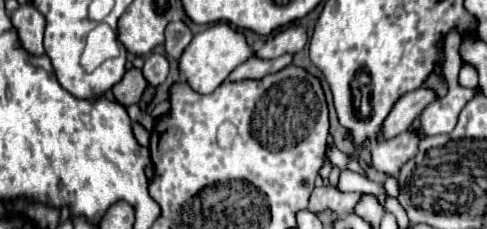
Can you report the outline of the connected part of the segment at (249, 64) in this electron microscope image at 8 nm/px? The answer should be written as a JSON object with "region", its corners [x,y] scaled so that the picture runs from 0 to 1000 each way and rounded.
{"region":[[[581,236],[573,253],[561,253],[561,262],[540,262],[540,253],[515,253],[507,262],[503,279],[495,279],[491,297],[483,297],[470,332],[470,349],[503,349],[503,341],[520,341],[520,349],[532,349],[548,323],[561,323],[561,314],[573,314],[577,297],[602,279],[602,236]]]}

